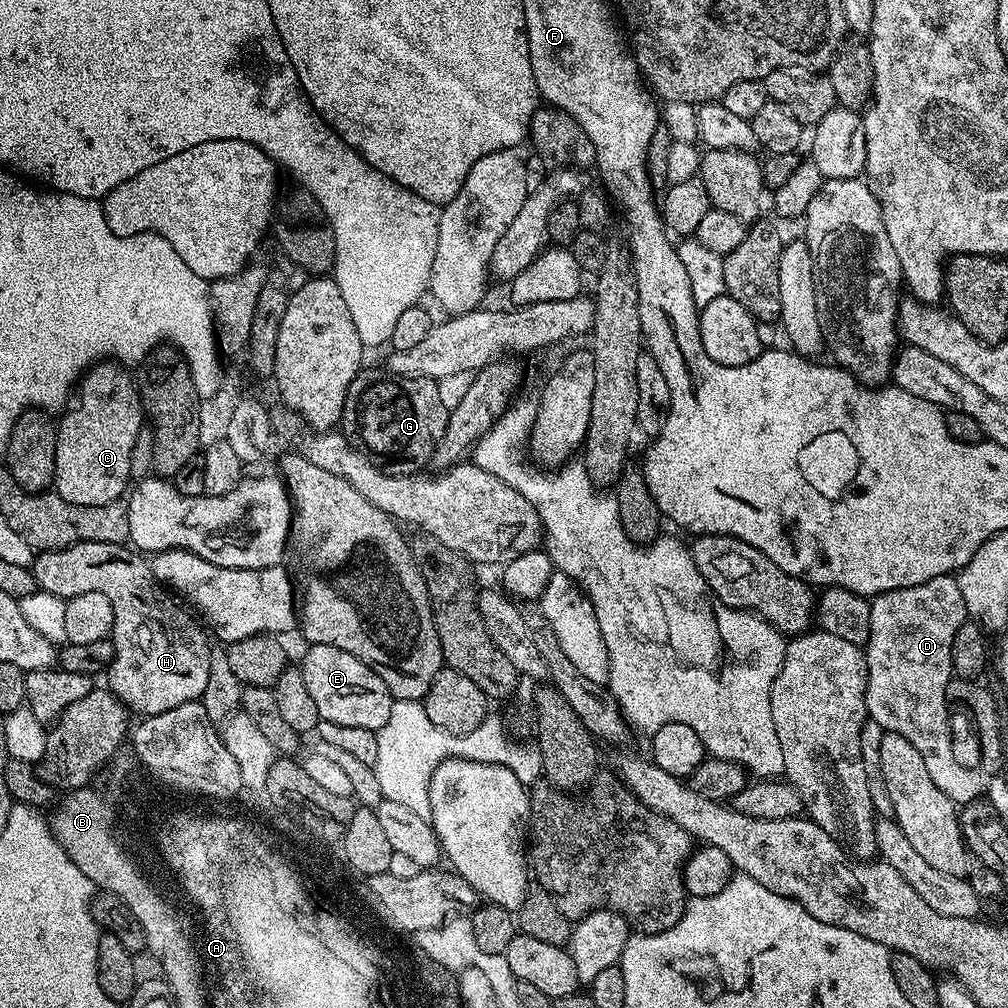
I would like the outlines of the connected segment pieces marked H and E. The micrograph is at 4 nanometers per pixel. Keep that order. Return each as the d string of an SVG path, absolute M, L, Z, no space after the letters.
M86 542L69 548L41 551L33 559L31 569L39 591L54 594L65 602L74 599L76 595L86 594L87 591L101 591L110 598L114 608L114 622L110 633L114 654L111 664L106 668L106 684L125 708L133 713L140 712L141 717L157 716L166 710L174 710L174 706L182 706L203 697L206 678L210 678L210 643L204 637L203 630L192 621L191 614L183 612L167 596L168 592L152 572L151 563L139 551L124 544Z
M314 644L307 650L298 667L322 720L338 722L338 726L362 726L362 730L375 733L385 726L393 698L386 682L366 662L354 658L354 654L346 654L346 650L338 650L338 646Z

